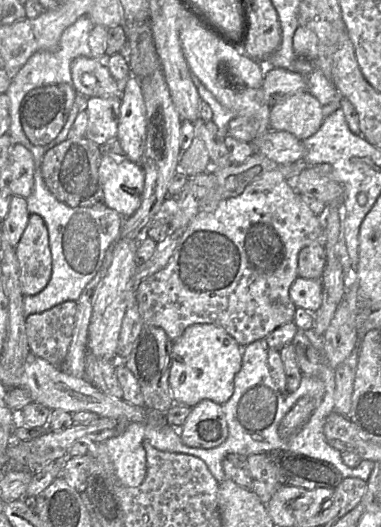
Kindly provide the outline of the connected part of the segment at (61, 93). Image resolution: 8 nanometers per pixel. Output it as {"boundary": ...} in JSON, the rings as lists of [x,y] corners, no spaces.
{"boundary":[[[70,84],[42,86],[28,92],[20,108],[20,120],[29,141],[45,146],[62,130],[72,109],[76,91]]]}

